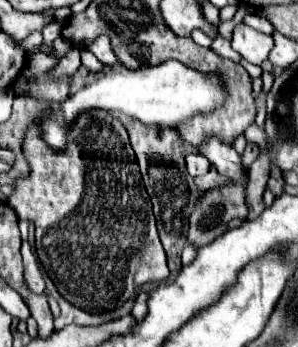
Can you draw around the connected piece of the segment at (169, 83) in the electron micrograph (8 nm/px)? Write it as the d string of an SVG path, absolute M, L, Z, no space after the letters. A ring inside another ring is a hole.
M164 61L156 67L142 67L142 69L126 69L122 65L114 65L104 77L94 81L92 85L86 85L82 91L68 95L62 105L48 109L42 113L34 125L40 131L42 141L50 145L54 151L66 149L66 139L70 129L74 127L74 121L90 109L104 109L104 111L122 111L124 115L138 119L142 123L154 123L172 127L178 121L186 121L186 117L192 117L196 113L210 113L216 109L224 95L222 89L224 81L218 75L206 75L198 73L178 61Z

